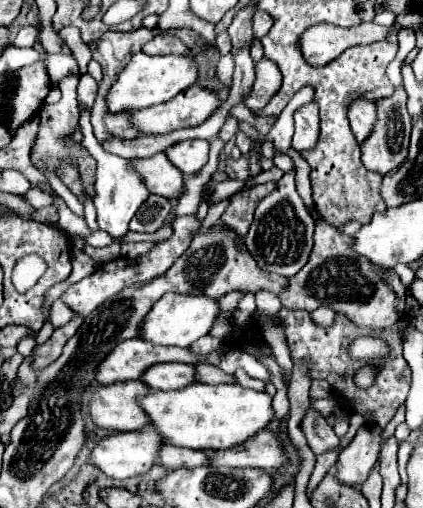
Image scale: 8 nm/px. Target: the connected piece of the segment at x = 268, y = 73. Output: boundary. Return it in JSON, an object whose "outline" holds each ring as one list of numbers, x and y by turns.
{"outline":[[260,60,256,64,256,82,252,88,252,94,246,98,246,104,250,110,262,110,272,96,280,90,282,86,282,74,278,72,278,68,274,68,274,64,270,64,270,60]]}

